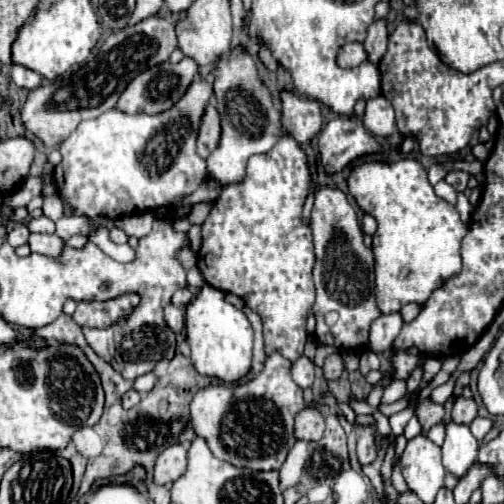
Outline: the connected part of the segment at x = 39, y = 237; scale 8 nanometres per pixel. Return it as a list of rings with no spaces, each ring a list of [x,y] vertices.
[[[31,234],[29,236],[29,246],[31,246],[31,252],[55,258],[61,252],[63,242],[55,234]]]

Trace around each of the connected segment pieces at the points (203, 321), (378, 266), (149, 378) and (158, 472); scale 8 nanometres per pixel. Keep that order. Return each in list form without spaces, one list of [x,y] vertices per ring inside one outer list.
[[[209,284],[201,288],[201,294],[187,306],[187,342],[191,346],[191,364],[201,376],[219,378],[221,382],[235,384],[251,370],[253,328],[247,316],[225,300],[225,294]]]
[[[417,160],[361,164],[347,182],[361,210],[377,220],[371,250],[375,256],[375,296],[383,314],[399,312],[409,302],[425,304],[433,290],[461,272],[459,248],[469,228],[461,222],[455,206],[433,192],[427,172]]]
[[[149,372],[149,374],[143,374],[143,376],[139,376],[137,380],[135,380],[135,390],[139,392],[139,394],[145,394],[145,392],[149,392],[153,386],[155,386],[155,374],[153,372]]]
[[[181,444],[169,446],[155,462],[155,482],[173,484],[187,470],[187,450]]]

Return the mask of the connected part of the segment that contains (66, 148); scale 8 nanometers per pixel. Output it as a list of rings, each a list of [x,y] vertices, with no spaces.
[[[195,80],[189,86],[189,92],[185,92],[185,96],[161,116],[149,116],[143,112],[131,116],[115,108],[99,118],[83,120],[59,146],[63,160],[53,170],[57,190],[65,198],[65,216],[105,216],[117,220],[125,214],[169,206],[175,198],[193,194],[205,180],[205,160],[197,156],[195,140],[203,108],[211,96],[211,84],[207,80]]]

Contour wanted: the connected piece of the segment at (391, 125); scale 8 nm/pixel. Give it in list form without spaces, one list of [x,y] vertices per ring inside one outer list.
[[[385,96],[371,98],[365,108],[363,124],[365,124],[365,128],[369,128],[369,132],[373,132],[375,136],[381,136],[381,138],[397,134],[395,112],[391,102]]]

